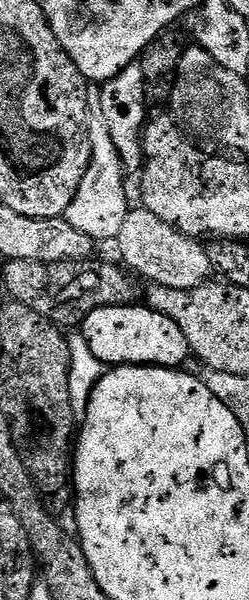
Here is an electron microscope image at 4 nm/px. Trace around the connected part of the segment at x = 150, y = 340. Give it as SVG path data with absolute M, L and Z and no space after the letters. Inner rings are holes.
M134 302L123 306L107 306L99 310L91 310L83 325L83 335L95 358L105 366L152 366L154 368L180 369L185 359L190 359L189 343L183 338L183 330L167 318L167 314L159 314L155 309Z

